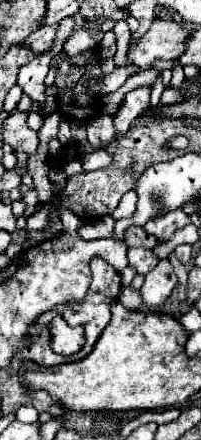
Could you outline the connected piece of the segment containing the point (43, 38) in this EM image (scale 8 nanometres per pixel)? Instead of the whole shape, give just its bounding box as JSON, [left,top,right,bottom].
[25,25,57,51]

